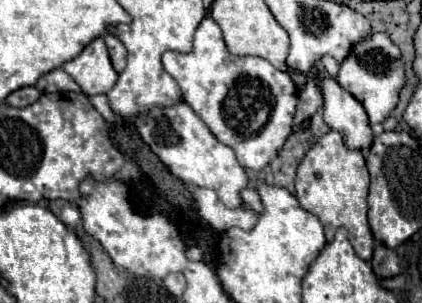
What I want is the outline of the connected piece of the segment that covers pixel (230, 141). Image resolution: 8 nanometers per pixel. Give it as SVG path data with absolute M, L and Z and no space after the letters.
M211 16L201 20L193 50L189 54L165 52L163 68L179 84L183 100L199 114L215 138L235 150L243 168L257 172L277 158L291 134L297 104L297 88L287 72L273 68L263 58L229 54L221 28Z

